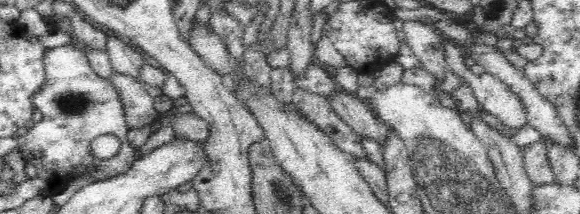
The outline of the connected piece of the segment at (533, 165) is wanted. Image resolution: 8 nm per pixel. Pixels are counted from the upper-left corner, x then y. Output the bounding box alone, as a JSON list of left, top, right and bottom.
[522,140,556,187]

